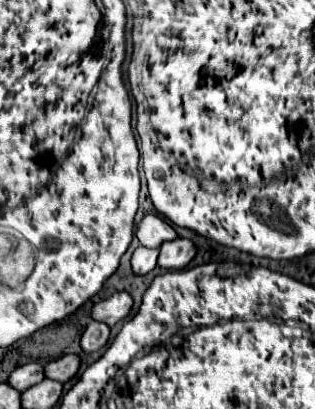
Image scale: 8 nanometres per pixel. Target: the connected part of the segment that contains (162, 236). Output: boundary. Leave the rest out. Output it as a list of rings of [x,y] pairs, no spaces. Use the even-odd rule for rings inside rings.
[[[145,215],[143,221],[139,223],[135,235],[141,241],[141,245],[145,245],[145,247],[159,247],[165,241],[177,239],[175,229],[157,215]]]

